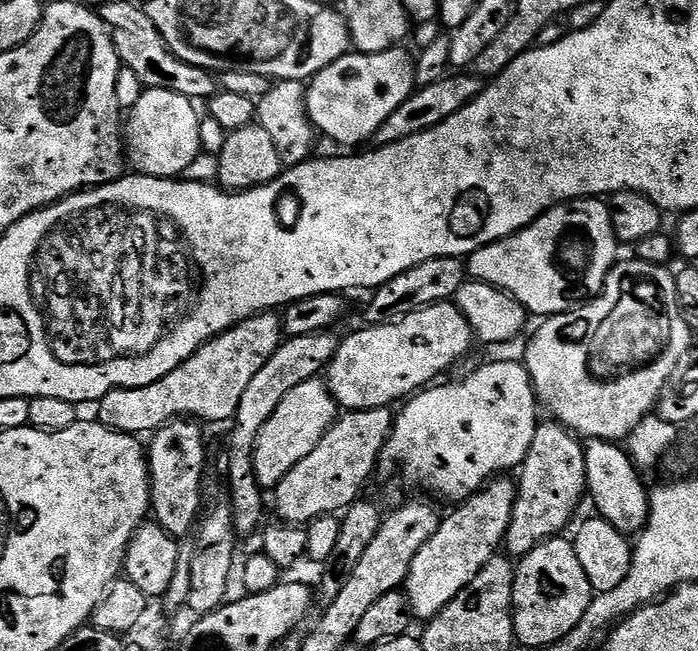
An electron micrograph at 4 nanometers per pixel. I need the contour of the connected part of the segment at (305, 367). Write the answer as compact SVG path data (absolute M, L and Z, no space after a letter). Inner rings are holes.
M323 332L285 339L265 366L254 374L253 381L246 386L245 393L242 394L238 410L232 419L233 428L228 442L228 501L234 526L241 537L253 535L261 527L260 519L264 516L264 492L253 469L253 454L258 434L290 390L294 390L295 386L304 381L315 379L327 367L340 341L338 336L330 335L332 334Z

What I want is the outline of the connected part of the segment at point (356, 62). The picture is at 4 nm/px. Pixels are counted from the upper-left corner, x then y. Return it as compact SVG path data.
M397 46L385 52L356 52L338 58L326 70L322 70L317 76L313 76L306 88L304 97L307 108L308 120L313 129L322 137L333 140L336 144L364 144L371 141L375 133L406 102L406 98L412 95L416 84L414 60L404 53L403 47Z

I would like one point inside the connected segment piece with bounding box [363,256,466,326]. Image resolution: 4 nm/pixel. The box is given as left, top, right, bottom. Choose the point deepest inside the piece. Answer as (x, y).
(435, 281)

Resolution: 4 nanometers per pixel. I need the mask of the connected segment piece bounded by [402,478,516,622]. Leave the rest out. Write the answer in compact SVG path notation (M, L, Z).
M493 478L468 500L461 500L449 516L440 521L438 530L414 554L408 577L402 591L408 595L412 615L417 621L433 620L501 551L504 536L510 526L510 518L516 501L516 484L508 478Z

